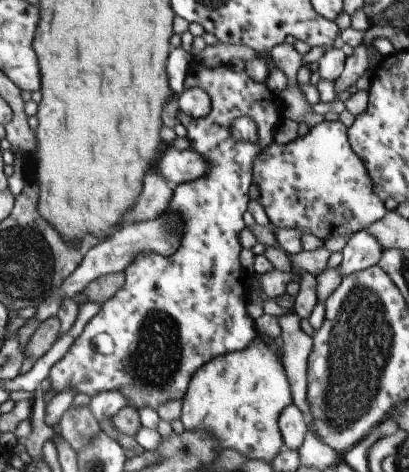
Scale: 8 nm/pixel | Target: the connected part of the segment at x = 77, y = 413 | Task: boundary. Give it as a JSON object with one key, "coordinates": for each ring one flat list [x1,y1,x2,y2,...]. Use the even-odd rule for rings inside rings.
{"coordinates":[[71,405,57,422,60,435,72,446,75,454,100,430,87,405]]}

